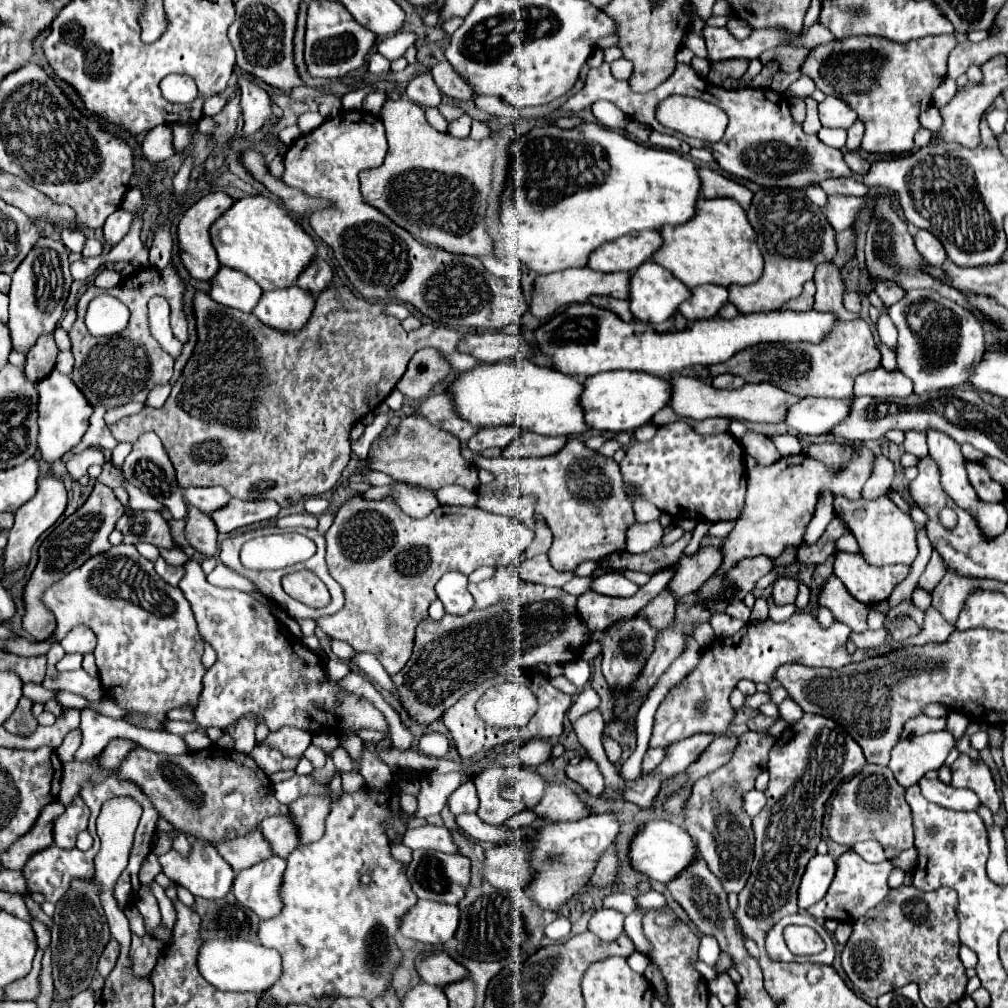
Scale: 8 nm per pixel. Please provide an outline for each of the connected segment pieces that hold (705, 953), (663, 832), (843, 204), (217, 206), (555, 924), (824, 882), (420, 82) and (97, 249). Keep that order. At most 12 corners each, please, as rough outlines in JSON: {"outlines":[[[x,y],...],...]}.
{"outlines":[[[702,935],[698,950],[701,961],[714,968],[720,954],[714,937]],[[666,819],[644,823],[630,865],[672,881],[692,861],[694,837]],[[828,197],[822,209],[834,231],[852,227],[868,197]],[[208,193],[178,223],[180,261],[210,281],[220,263],[208,227],[234,201]],[[562,915],[544,929],[552,941],[562,941],[570,933],[570,921]],[[830,855],[808,863],[798,907],[808,909],[826,895],[836,865]],[[430,73],[408,81],[404,95],[420,107],[438,107],[442,93]],[[88,237],[82,257],[96,257],[104,245],[98,239]]]}

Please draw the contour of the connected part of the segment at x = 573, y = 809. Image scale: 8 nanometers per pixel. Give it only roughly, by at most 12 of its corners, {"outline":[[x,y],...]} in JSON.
{"outline":[[548,783],[538,817],[578,821],[588,807],[570,789]]}

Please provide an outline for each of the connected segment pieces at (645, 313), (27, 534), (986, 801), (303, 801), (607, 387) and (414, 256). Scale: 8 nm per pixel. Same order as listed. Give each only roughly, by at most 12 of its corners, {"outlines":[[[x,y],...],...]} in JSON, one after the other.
{"outlines":[[[654,261],[630,277],[634,319],[672,317],[690,291]],[[54,475],[16,511],[4,551],[6,573],[28,563],[36,539],[66,509]],[[962,755],[952,763],[952,787],[972,789],[998,811],[1000,797],[990,769]],[[328,793],[306,795],[290,805],[300,843],[322,837]],[[640,371],[584,381],[588,427],[634,431],[668,405],[670,383]],[[342,111],[296,139],[286,185],[364,299],[452,329],[502,329],[520,285],[416,241],[362,201],[380,117]]]}

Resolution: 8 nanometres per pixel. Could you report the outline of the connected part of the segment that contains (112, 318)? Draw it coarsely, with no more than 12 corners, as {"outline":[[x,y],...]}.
{"outline":[[114,297],[90,301],[86,329],[112,337],[128,327],[130,311]]}

